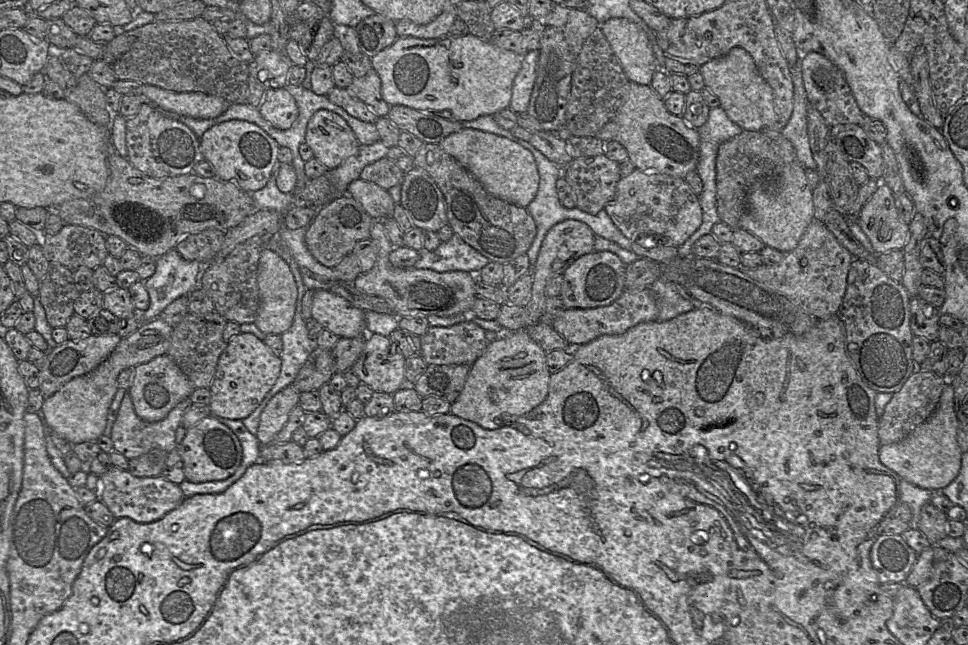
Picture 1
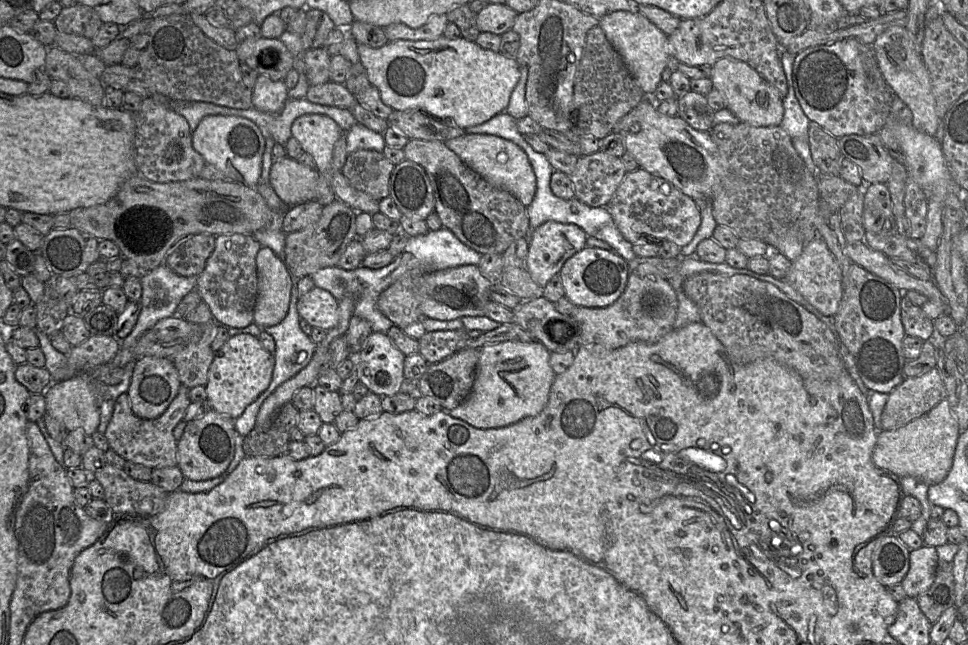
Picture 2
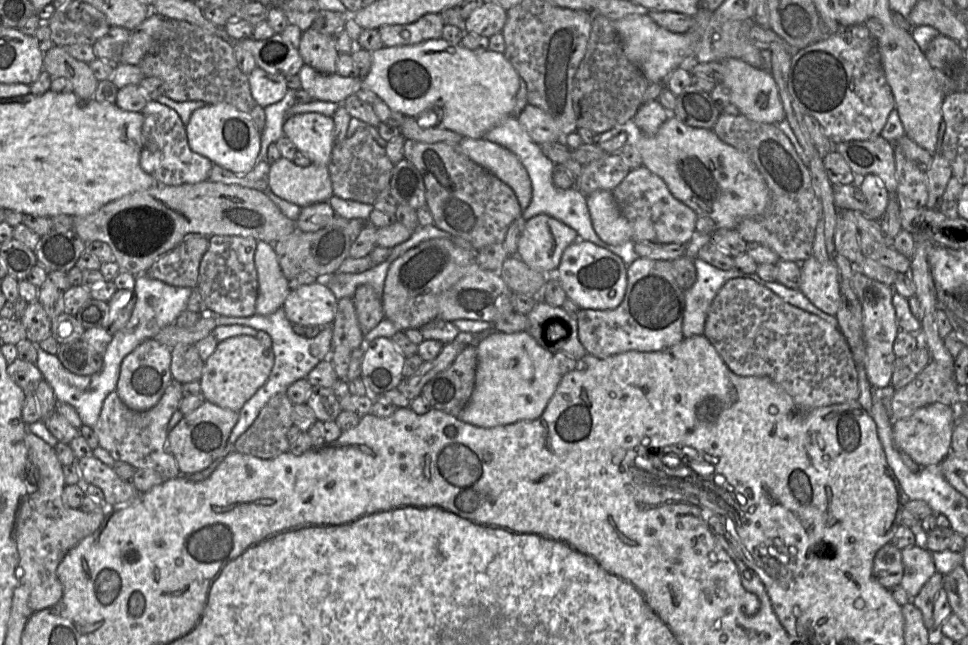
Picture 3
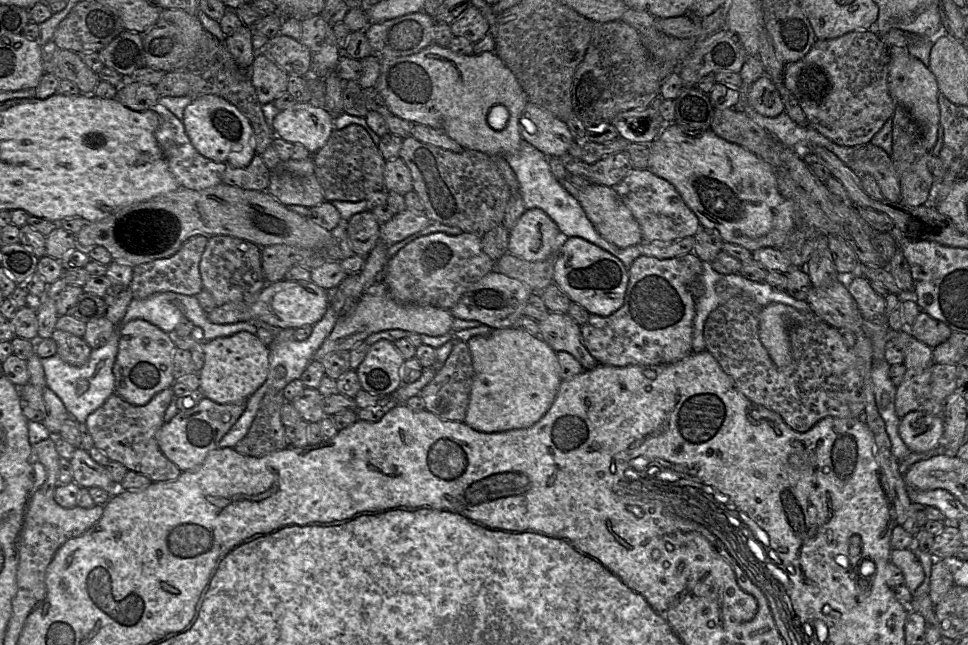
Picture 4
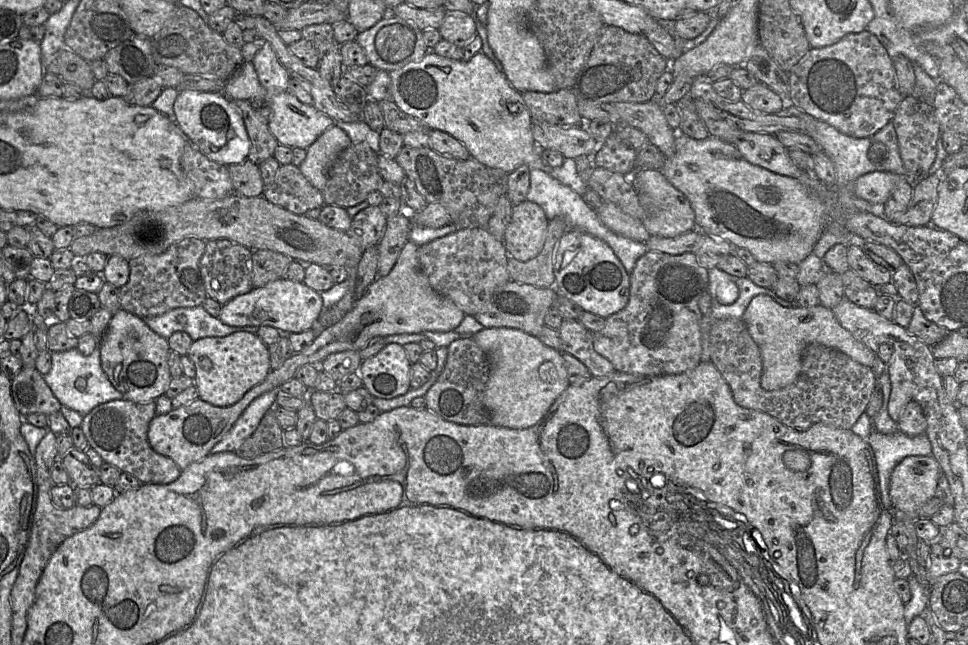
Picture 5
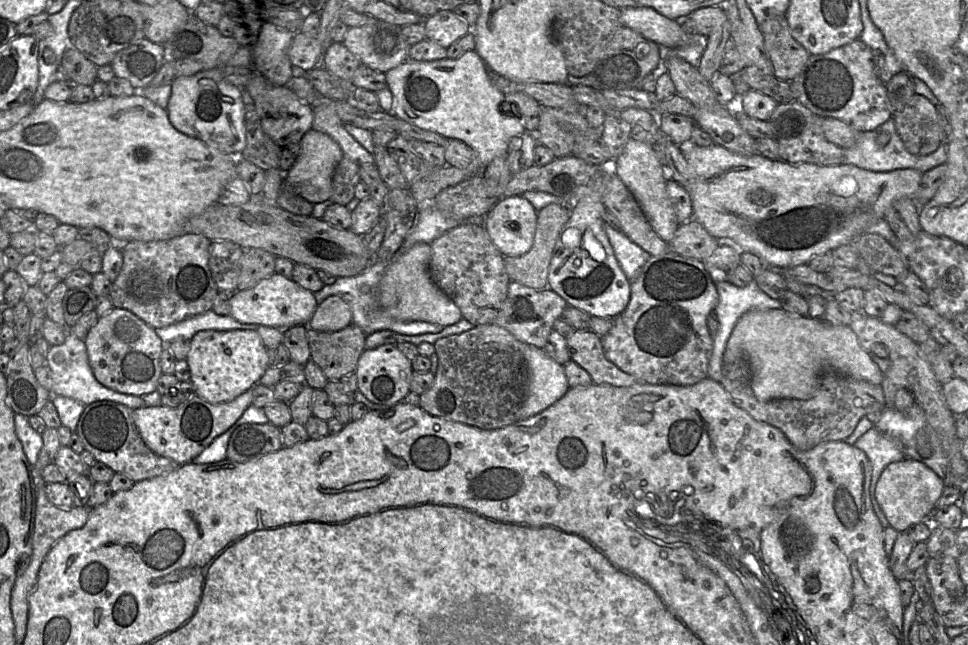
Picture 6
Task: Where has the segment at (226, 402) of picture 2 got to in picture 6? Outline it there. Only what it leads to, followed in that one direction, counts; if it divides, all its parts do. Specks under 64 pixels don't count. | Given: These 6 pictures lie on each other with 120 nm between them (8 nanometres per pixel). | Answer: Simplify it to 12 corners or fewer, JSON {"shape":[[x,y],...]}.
{"shape":[[203,330],[186,358],[195,394],[229,402],[259,383],[254,330]]}

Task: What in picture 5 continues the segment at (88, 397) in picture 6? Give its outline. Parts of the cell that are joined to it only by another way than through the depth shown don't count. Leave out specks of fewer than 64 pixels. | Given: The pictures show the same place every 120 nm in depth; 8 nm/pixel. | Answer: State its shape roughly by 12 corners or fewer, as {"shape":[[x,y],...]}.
{"shape":[[99,347],[52,352],[43,377],[63,406],[85,416],[124,399]]}

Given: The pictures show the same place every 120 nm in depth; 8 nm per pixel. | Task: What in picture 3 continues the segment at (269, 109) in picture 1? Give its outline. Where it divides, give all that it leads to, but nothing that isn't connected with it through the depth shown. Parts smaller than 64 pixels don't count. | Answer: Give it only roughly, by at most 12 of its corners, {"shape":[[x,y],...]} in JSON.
{"shape":[[258,66],[249,75],[253,99],[262,108],[288,90],[285,76]]}

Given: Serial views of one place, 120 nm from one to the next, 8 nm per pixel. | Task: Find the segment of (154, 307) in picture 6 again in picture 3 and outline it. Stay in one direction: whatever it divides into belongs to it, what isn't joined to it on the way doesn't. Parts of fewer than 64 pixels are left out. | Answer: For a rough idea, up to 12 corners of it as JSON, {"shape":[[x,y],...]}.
{"shape":[[209,237],[181,240],[146,276],[196,288]]}

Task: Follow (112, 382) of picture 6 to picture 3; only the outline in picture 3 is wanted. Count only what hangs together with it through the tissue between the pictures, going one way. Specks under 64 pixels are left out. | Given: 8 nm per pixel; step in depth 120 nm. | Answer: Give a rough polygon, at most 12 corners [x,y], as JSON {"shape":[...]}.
{"shape":[[150,338],[123,359],[116,392],[147,411],[172,380],[171,348]]}

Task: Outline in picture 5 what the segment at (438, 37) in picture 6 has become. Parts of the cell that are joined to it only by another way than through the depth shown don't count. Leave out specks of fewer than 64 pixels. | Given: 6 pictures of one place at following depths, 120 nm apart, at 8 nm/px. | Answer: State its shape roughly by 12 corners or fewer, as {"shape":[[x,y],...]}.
{"shape":[[447,11],[438,31],[463,48],[477,28],[471,14]]}

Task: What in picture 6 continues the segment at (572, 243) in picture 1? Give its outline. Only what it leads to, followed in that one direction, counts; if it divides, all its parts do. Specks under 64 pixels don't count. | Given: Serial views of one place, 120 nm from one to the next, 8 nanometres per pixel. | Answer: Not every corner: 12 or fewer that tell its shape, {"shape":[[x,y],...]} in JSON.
{"shape":[[522,195],[500,199],[483,226],[503,256],[527,253],[538,212]]}

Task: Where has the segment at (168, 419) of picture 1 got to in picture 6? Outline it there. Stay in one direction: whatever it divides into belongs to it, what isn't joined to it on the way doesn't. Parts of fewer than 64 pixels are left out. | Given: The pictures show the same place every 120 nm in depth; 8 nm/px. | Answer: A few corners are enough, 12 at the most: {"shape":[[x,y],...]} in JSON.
{"shape":[[113,401],[86,405],[75,433],[96,461],[134,482],[179,464],[154,453]]}

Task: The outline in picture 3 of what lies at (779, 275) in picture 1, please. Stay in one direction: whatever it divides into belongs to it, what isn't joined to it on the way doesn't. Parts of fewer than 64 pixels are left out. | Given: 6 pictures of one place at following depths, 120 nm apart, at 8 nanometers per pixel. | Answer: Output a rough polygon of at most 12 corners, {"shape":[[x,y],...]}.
{"shape":[[811,256],[800,266],[799,290],[819,310],[840,306],[835,263]]}

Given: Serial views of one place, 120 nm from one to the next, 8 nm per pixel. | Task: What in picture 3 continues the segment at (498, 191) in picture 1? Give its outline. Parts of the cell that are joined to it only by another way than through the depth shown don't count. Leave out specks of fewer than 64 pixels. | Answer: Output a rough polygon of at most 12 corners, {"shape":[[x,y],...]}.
{"shape":[[485,138],[459,147],[514,191],[522,211],[531,180],[513,152]]}

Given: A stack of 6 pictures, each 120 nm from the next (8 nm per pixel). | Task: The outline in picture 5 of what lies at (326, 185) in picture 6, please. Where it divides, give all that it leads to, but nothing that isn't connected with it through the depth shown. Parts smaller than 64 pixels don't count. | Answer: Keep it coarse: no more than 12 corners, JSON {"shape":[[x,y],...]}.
{"shape":[[334,124],[306,149],[299,170],[322,191],[333,162],[351,144]]}

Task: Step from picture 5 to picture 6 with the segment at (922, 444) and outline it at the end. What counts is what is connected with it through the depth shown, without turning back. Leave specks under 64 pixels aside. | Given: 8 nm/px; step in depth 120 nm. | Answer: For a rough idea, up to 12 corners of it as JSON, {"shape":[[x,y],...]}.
{"shape":[[874,426],[853,445],[865,452],[872,472],[872,509],[883,527],[890,526],[874,489],[888,464],[906,458],[900,439]]}

